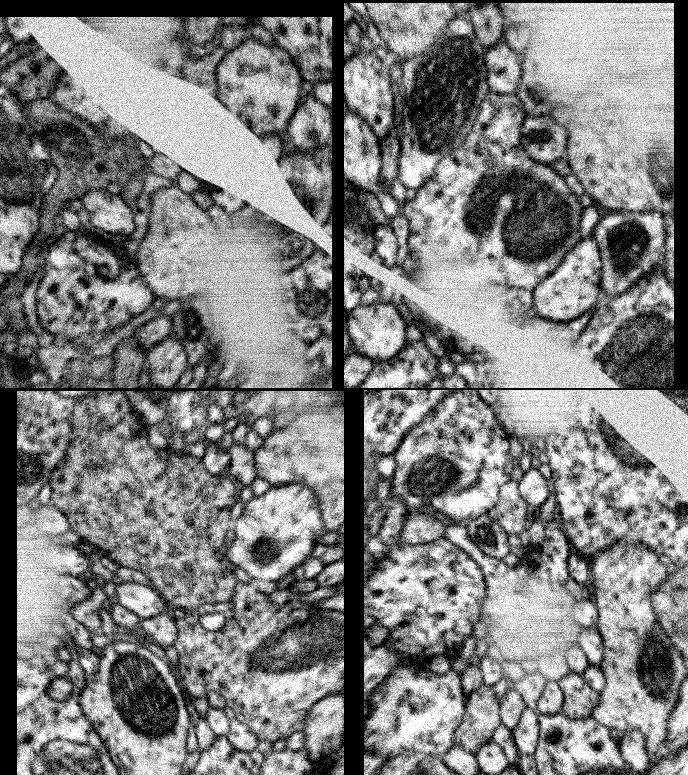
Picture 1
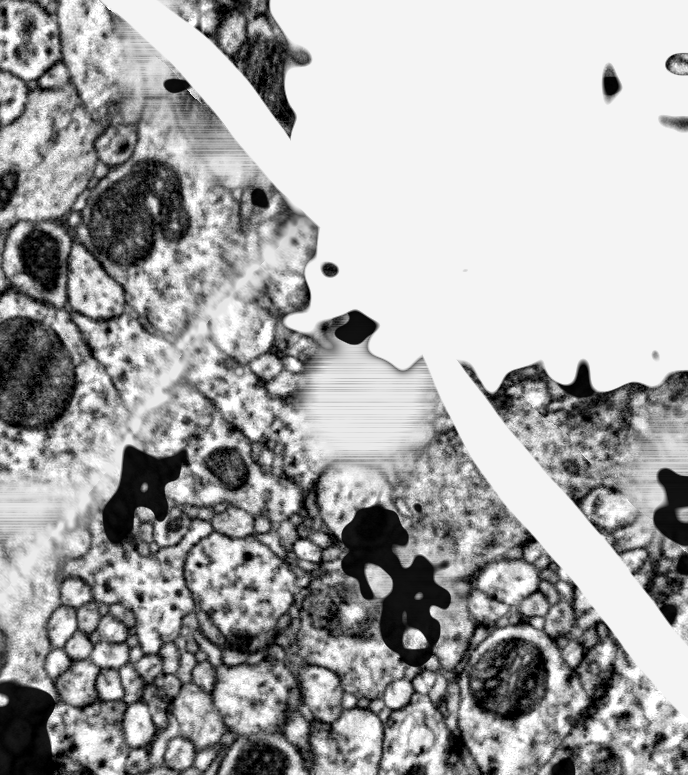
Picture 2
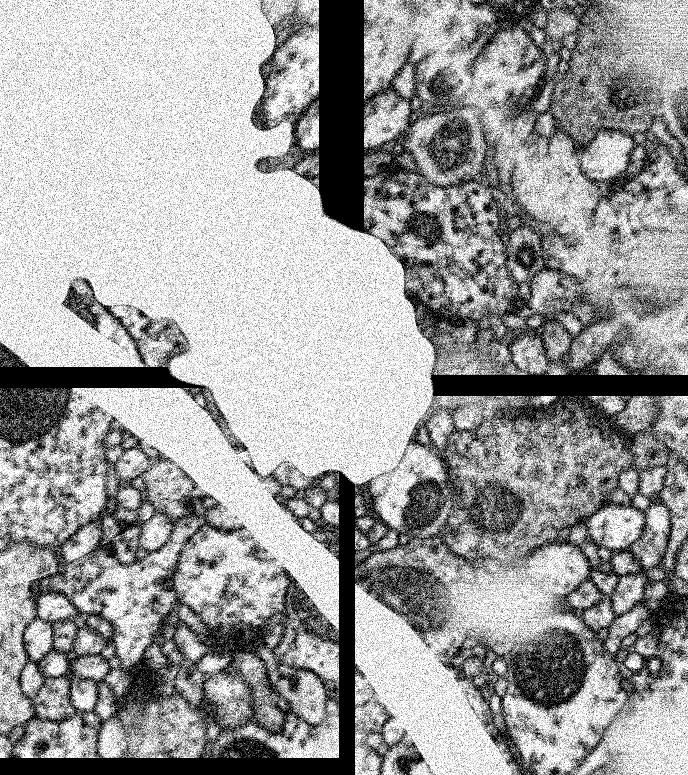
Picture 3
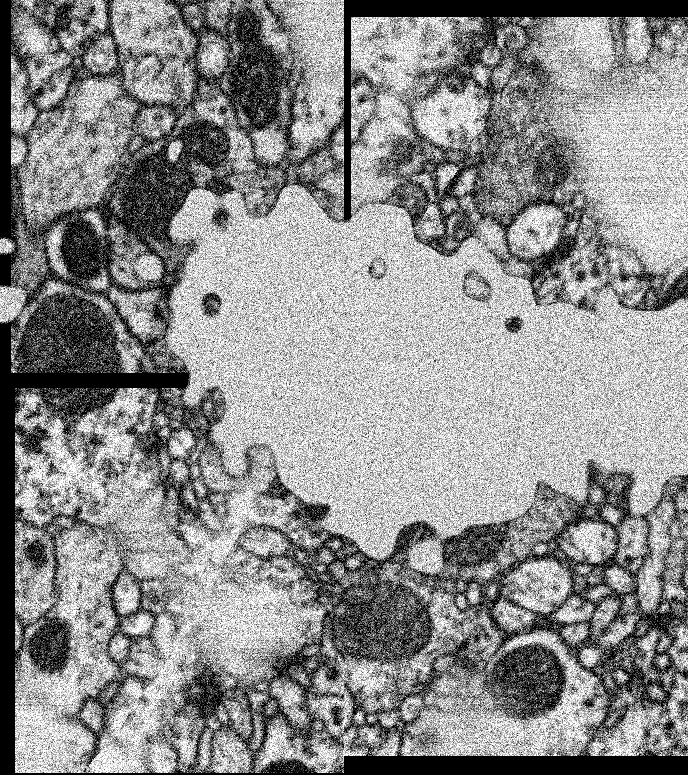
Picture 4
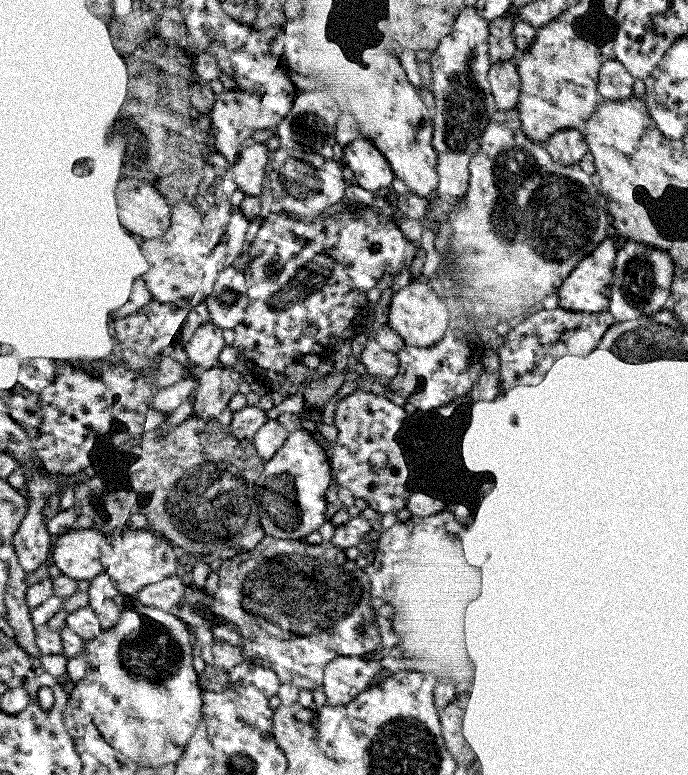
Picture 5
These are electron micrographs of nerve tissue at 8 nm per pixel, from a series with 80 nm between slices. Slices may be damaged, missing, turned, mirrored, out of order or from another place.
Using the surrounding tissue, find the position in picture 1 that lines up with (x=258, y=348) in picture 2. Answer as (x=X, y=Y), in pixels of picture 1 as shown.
(x=368, y=347)

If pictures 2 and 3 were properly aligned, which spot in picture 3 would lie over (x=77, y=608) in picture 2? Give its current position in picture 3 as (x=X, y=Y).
(x=53, y=621)

